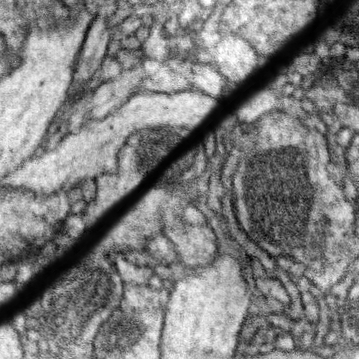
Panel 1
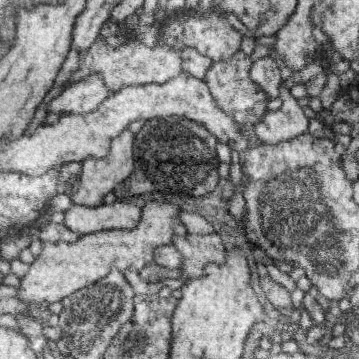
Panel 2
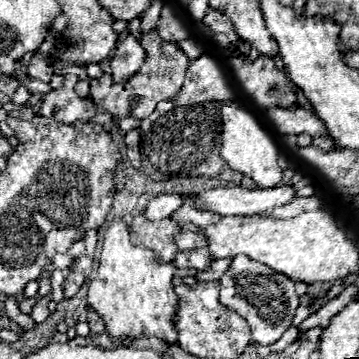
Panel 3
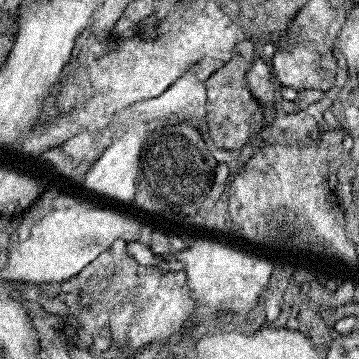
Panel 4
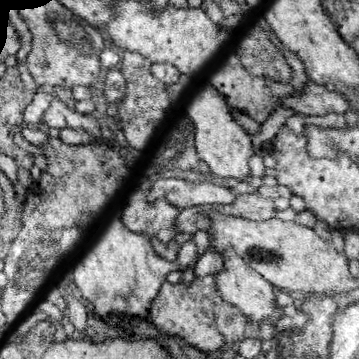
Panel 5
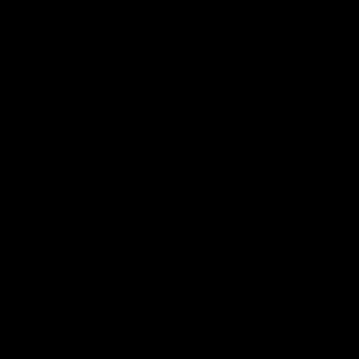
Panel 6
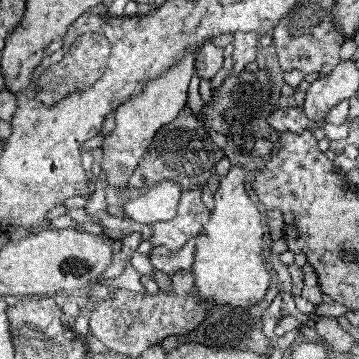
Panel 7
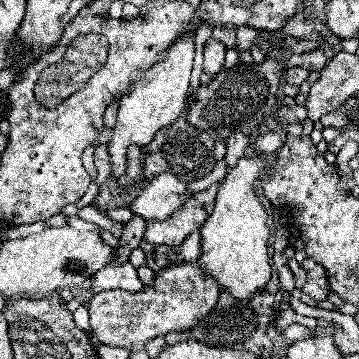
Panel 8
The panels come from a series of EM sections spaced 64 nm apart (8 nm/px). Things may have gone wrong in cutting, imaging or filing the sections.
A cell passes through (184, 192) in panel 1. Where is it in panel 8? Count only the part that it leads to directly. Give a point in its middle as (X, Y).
(43, 264)

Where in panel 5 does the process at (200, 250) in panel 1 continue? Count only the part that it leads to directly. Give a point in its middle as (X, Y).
(156, 220)

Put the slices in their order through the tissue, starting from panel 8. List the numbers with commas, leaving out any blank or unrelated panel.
8, 7, 5, 4, 3, 2, 1

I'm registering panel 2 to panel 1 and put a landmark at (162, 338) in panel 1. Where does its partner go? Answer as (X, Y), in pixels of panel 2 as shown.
(169, 347)

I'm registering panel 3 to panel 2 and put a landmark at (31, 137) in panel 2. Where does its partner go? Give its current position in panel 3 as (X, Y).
(324, 157)

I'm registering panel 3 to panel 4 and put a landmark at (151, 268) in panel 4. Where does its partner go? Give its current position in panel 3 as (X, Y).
(208, 283)

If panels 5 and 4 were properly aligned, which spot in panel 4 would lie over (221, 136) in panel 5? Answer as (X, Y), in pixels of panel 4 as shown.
(115, 169)

